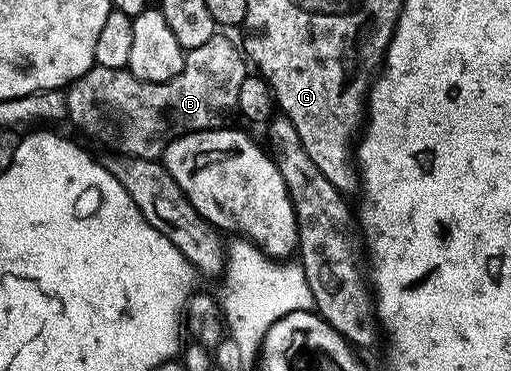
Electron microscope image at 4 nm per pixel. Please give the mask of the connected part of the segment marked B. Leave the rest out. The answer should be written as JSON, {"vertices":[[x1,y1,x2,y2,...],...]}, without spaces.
{"vertices":[[214,33,207,45,199,45,194,51,185,52,183,69,171,81,166,83,148,83,139,81,128,69,90,66,89,70,72,80,67,91,70,120,74,119,83,127,97,131,101,123,117,138,117,143,126,155,157,159,164,152,170,139,185,135,189,131,207,131,216,129,226,122,229,114,237,111,239,85,243,85,247,74,247,60,242,48,228,39,228,34]]}

